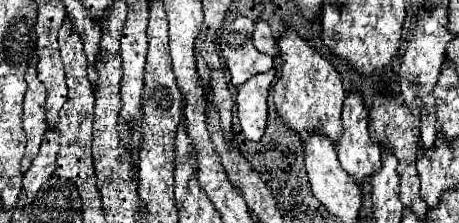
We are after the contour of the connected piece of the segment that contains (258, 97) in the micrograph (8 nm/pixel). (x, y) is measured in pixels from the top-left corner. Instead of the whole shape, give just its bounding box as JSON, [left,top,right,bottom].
[237,69,275,141]

